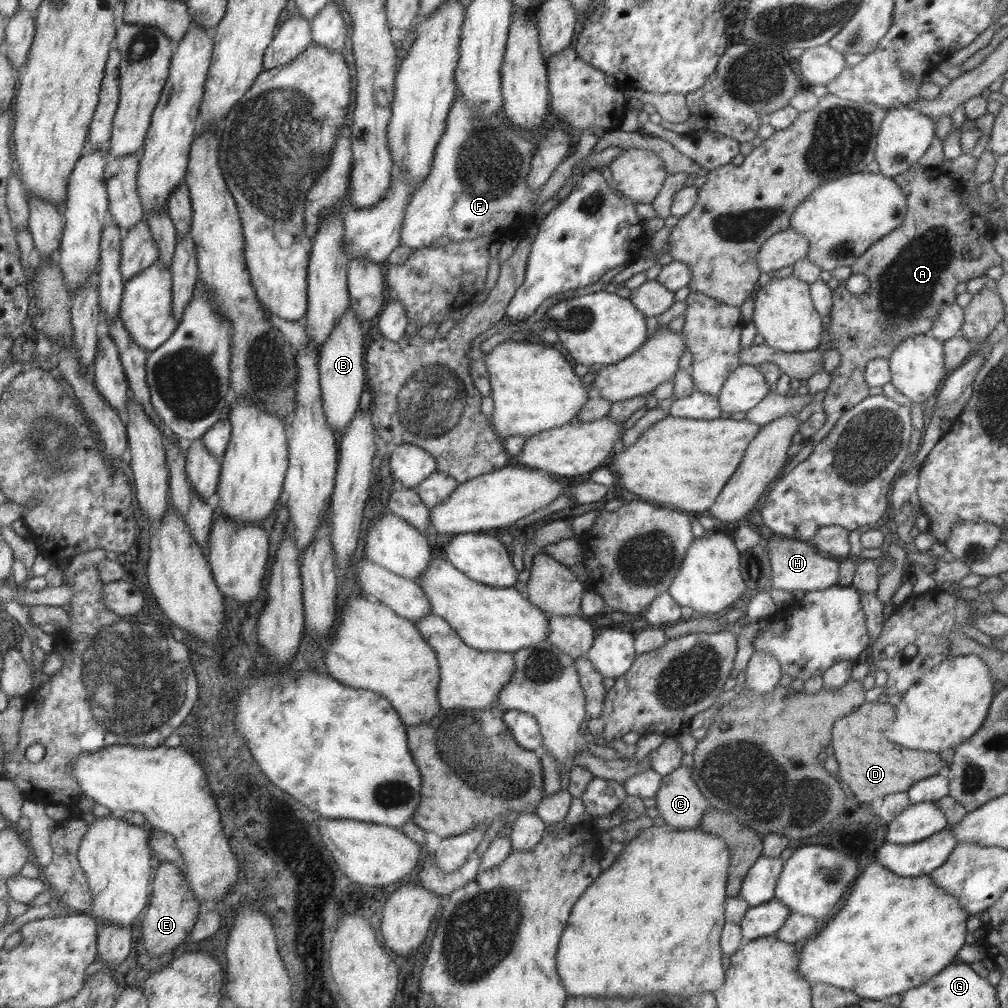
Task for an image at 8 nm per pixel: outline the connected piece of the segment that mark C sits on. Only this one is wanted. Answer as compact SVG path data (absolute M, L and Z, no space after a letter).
M680 766L662 777L655 799L661 817L670 826L676 827L676 830L696 830L696 828L701 828L701 822L706 812L712 810L711 804L698 788L692 776L691 767L687 766Z

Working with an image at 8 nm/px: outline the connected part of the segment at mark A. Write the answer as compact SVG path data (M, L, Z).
M917 163L893 179L905 194L906 216L904 222L894 232L877 240L851 266L854 274L867 276L871 287L864 293L853 294L846 288L846 282L842 282L833 290L833 305L829 314L832 325L828 331L830 336L828 343L832 349L835 348L840 353L840 364L830 372L831 383L822 404L827 416L825 423L805 441L805 444L813 442L817 445L828 436L844 412L874 392L865 384L864 378L864 371L870 360L890 358L891 352L903 340L920 333L928 334L933 325L932 320L938 316L942 306L956 302L957 294L954 289L957 284L983 276L988 267L1001 265L1003 261L992 244L994 234L992 225L984 220L984 216L976 215L972 208L964 207L960 196L964 192L964 183L948 176L944 167L927 167Z

